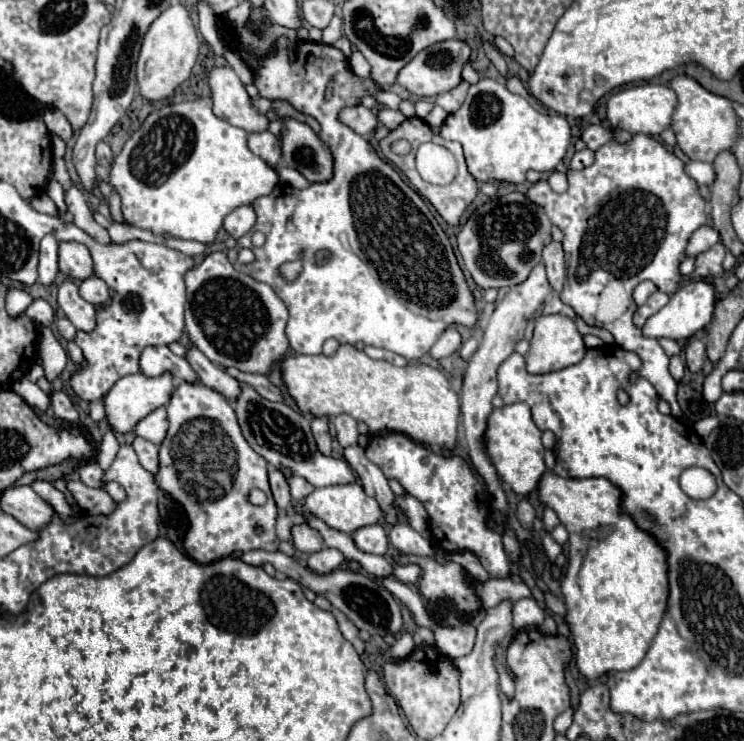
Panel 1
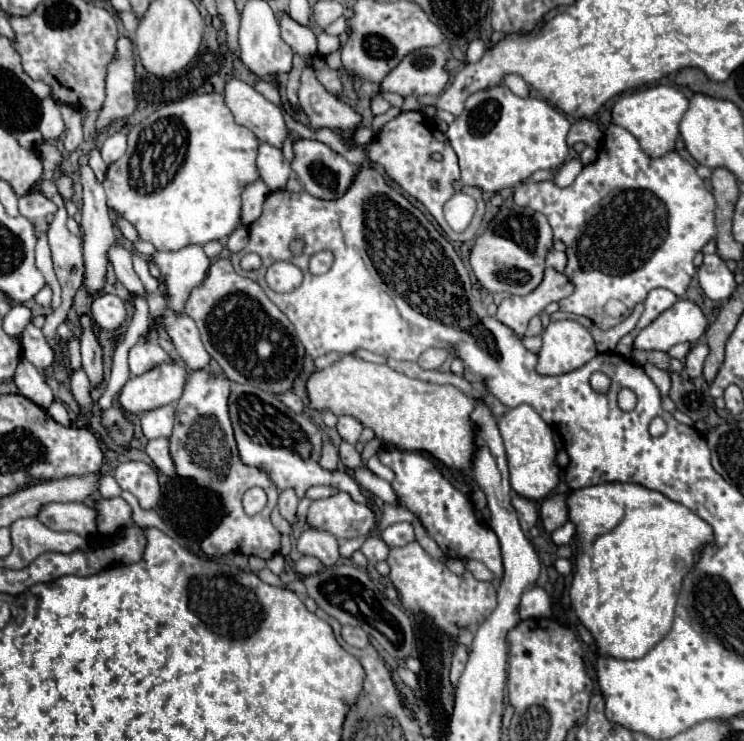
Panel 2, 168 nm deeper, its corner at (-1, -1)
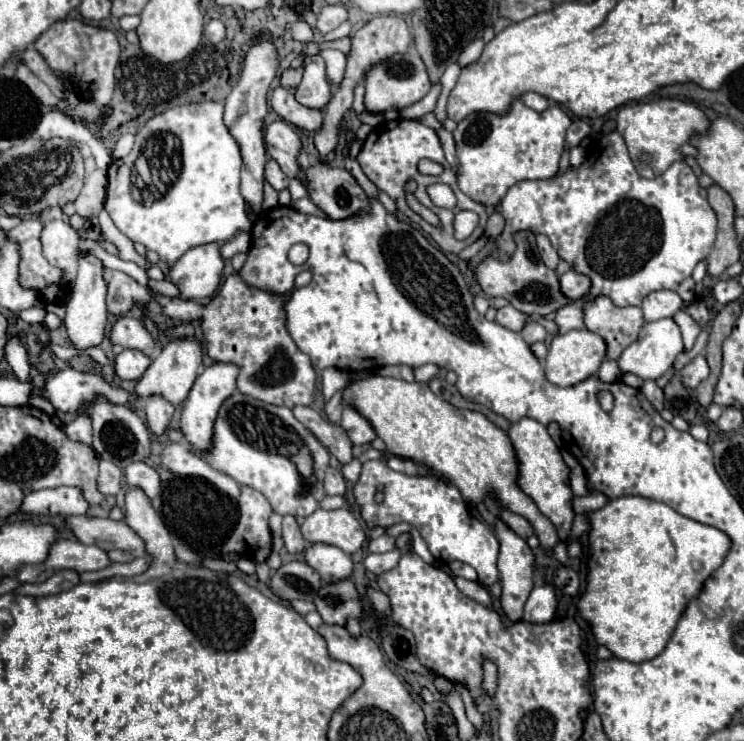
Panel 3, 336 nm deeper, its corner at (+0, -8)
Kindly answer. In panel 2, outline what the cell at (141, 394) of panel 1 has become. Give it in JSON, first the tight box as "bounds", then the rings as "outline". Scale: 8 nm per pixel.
{"bounds":[118,363,186,415],"outline":[[[182,363],[160,365],[152,371],[132,377],[122,387],[118,401],[126,413],[140,415],[162,405],[176,403],[186,381],[186,367]]]}

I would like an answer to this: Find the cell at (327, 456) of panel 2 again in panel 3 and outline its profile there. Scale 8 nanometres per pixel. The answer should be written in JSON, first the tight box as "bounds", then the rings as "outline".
{"bounds":[325,468,345,496],"outline":[[[327,468],[325,470],[325,494],[327,496],[343,496],[345,494],[345,478],[339,472],[339,468]]]}

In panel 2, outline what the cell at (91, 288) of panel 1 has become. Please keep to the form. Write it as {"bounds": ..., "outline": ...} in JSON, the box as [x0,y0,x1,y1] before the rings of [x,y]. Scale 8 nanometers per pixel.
{"bounds":[92,293,126,331],"outline":[[[98,293],[92,297],[92,319],[106,331],[116,331],[126,323],[126,307],[118,295]]]}

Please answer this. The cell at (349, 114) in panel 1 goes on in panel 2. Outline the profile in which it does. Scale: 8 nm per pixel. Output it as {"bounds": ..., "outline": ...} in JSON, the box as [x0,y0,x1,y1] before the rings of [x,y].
{"bounds":[298,65,362,131],"outline":[[[310,65],[302,73],[298,99],[300,99],[302,111],[310,119],[312,129],[338,127],[344,131],[354,131],[362,125],[362,117],[348,103],[344,103],[342,99],[336,99],[322,87],[322,83],[316,79],[316,73]]]}

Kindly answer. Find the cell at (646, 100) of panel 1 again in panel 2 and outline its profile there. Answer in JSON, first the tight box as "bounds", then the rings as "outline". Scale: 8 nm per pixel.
{"bounds":[612,84,688,157],"outline":[[[656,84],[646,89],[638,89],[634,92],[626,92],[618,97],[612,107],[612,121],[624,129],[628,129],[642,145],[642,149],[652,155],[660,157],[674,149],[674,141],[678,137],[678,125],[688,109],[688,99],[682,91],[674,87]]]}

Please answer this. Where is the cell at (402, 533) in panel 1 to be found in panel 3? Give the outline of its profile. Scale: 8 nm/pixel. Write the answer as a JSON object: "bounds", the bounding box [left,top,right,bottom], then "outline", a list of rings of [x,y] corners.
{"bounds":[367,536,395,552],"outline":[[[379,536],[379,538],[371,538],[369,544],[367,544],[367,550],[369,552],[389,552],[395,548],[395,538],[391,536]]]}

